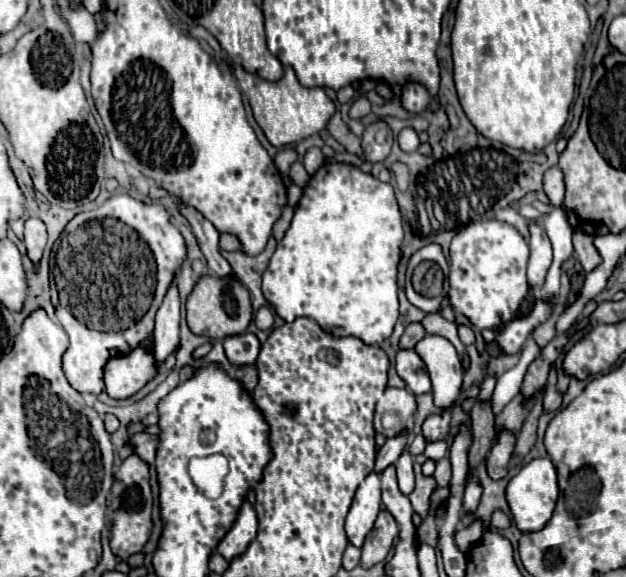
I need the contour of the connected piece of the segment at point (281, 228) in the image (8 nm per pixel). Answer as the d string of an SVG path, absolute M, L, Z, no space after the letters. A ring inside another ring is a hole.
M283 208L283 214L281 214L281 218L275 222L275 226L273 226L273 237L277 240L283 238L283 234L287 232L287 228L291 223L293 218L293 208Z

